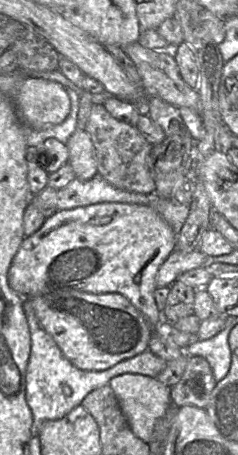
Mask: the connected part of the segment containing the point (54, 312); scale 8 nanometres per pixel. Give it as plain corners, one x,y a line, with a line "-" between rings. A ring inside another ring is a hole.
63,288
32,298
23,297
23,301
25,299
31,299
40,325
53,338
63,355
84,371
104,371
148,350
153,331
181,349
199,341
197,335
179,331
167,321
151,327
139,310
119,293
94,294

